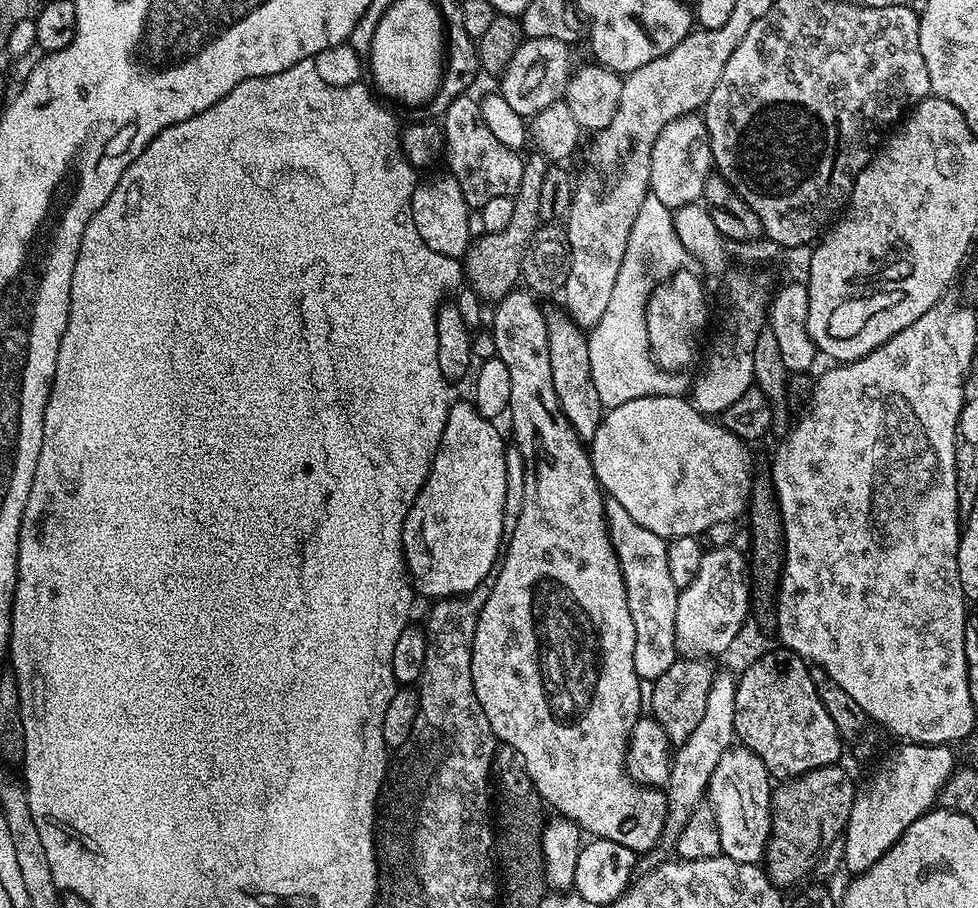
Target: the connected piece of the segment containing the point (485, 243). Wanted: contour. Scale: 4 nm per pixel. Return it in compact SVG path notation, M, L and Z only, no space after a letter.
M532 150L529 156L523 157L522 182L514 197L514 218L510 218L506 230L484 232L471 241L468 252L462 259L462 272L467 283L484 302L499 302L506 294L517 287L520 277L523 255L532 235L541 227L542 217L542 182L550 161L538 150Z

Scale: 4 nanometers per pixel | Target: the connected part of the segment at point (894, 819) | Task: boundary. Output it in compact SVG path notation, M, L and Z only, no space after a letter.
M911 742L899 746L896 757L885 768L878 769L864 785L859 785L843 834L843 867L849 868L849 873L859 874L874 866L874 862L902 838L904 831L937 803L940 789L957 767L958 761L952 757L951 747Z

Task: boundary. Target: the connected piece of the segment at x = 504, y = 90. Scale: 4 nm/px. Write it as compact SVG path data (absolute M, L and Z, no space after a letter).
M533 36L525 39L514 51L499 77L498 91L506 98L506 102L525 118L537 116L546 106L562 99L568 79L572 77L574 63L572 64L573 49L554 38Z

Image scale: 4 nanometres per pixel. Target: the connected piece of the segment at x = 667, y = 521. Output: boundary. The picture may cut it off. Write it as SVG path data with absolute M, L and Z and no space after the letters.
M647 396L646 398L634 398L634 402L622 402L622 406L609 408L604 413L604 419L600 421L594 438L590 441L590 455L592 458L592 469L596 475L597 482L601 489L611 499L617 500L622 505L622 510L638 522L638 526L646 526L646 530L654 530L654 534L665 538L674 536L695 536L703 537L703 532L711 530L715 524L724 524L735 516L743 517L748 506L748 497L752 495L752 452L747 443L724 428L723 423L709 418L692 405L691 399L684 396Z

